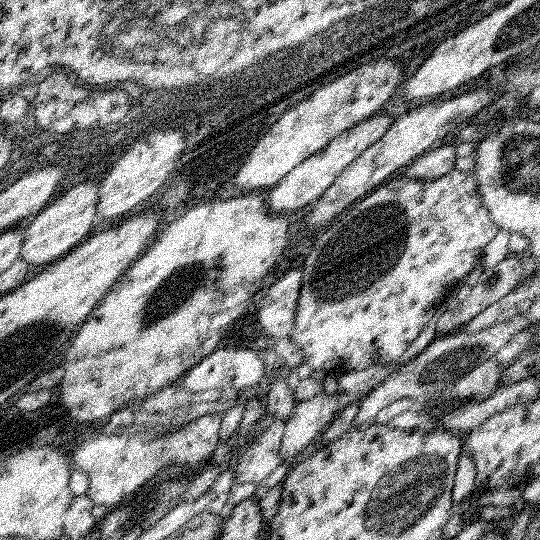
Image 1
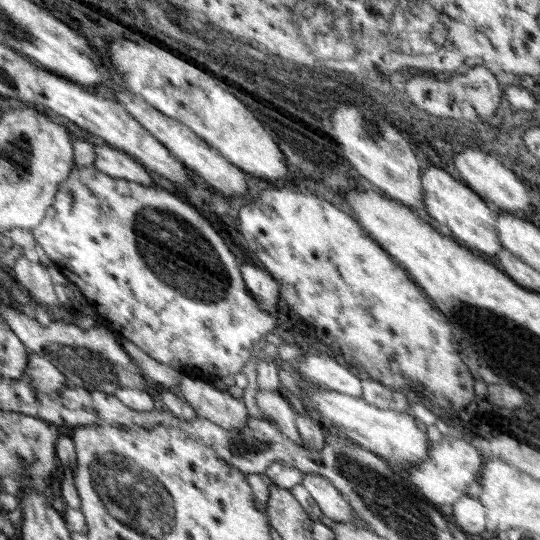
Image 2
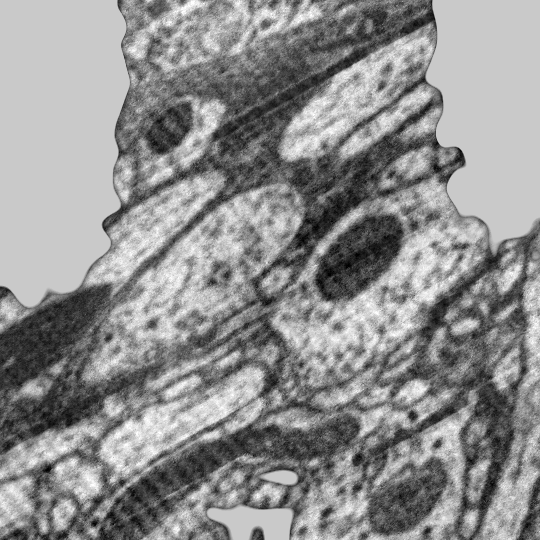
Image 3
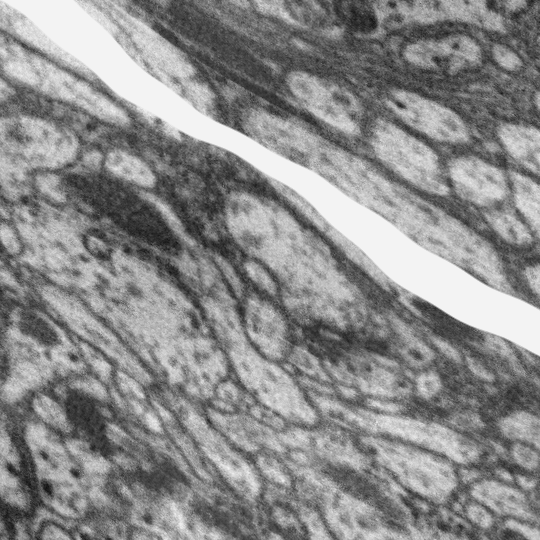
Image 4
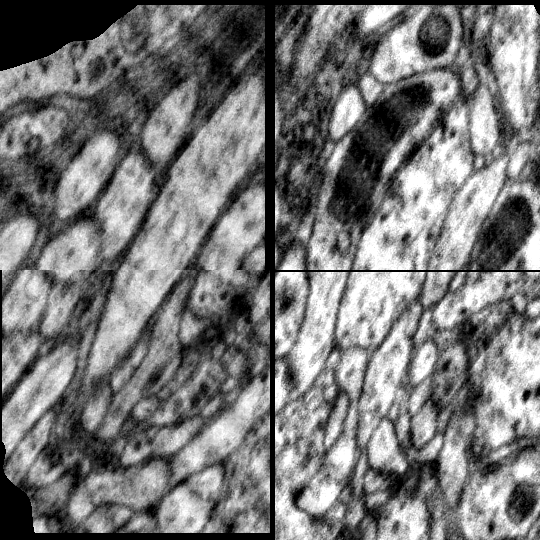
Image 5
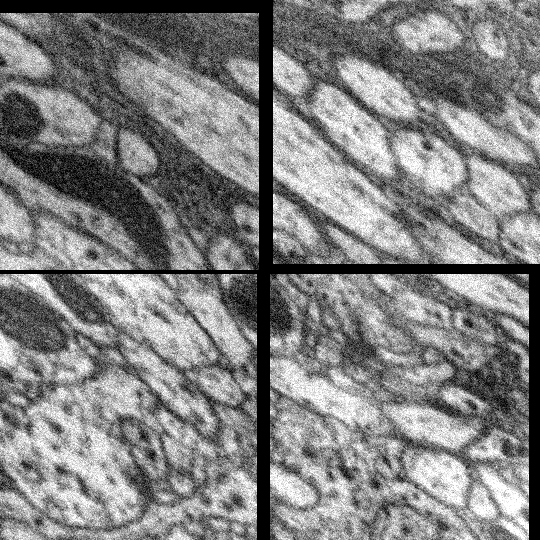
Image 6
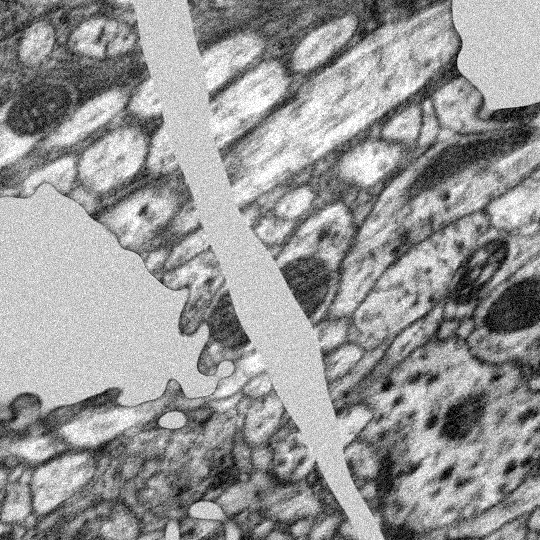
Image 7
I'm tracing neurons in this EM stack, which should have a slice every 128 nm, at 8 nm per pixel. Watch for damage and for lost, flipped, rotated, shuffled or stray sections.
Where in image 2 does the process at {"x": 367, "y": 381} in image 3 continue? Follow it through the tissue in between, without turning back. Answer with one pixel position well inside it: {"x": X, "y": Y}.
{"x": 208, "y": 402}

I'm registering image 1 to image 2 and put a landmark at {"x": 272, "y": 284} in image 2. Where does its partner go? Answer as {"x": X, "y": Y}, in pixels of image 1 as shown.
{"x": 267, "y": 284}

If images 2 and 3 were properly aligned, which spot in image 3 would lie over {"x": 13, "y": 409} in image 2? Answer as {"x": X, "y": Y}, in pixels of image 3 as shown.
{"x": 526, "y": 409}

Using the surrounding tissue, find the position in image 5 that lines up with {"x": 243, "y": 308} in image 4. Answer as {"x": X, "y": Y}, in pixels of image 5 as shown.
{"x": 297, "y": 286}

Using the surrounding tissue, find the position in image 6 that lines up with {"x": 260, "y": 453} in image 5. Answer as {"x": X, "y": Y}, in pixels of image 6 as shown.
{"x": 339, "y": 445}

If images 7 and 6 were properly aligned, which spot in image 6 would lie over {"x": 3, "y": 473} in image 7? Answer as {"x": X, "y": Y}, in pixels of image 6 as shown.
{"x": 502, "y": 468}

